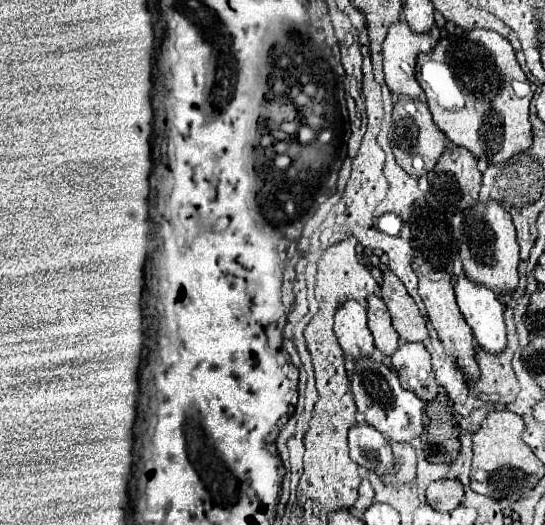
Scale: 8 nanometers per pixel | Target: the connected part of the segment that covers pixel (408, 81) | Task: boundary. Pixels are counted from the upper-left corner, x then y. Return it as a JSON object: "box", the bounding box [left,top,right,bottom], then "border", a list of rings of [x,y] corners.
{"box":[383,19,437,97],"border":[[[405,19],[389,27],[383,43],[383,71],[385,83],[395,97],[423,97],[423,91],[415,79],[417,57],[433,51],[435,45],[437,41],[431,35],[415,35]]]}

